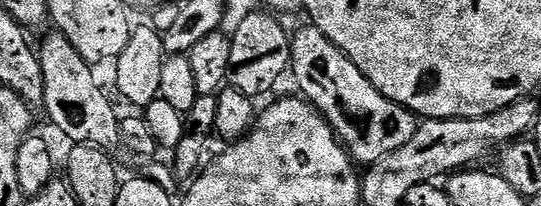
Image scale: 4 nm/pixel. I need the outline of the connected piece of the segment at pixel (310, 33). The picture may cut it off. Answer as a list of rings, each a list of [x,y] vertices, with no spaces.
[[[306,23],[295,33],[293,30],[290,69],[302,88],[301,96],[334,128],[334,134],[359,166],[368,167],[376,159],[384,159],[384,155],[396,151],[396,147],[404,147],[404,143],[416,135],[419,118],[376,91],[364,71],[360,71],[360,67],[356,67],[356,63],[352,63],[352,59],[348,59],[348,55],[344,55],[344,51],[340,51],[340,47],[336,47],[336,43],[313,23]]]

